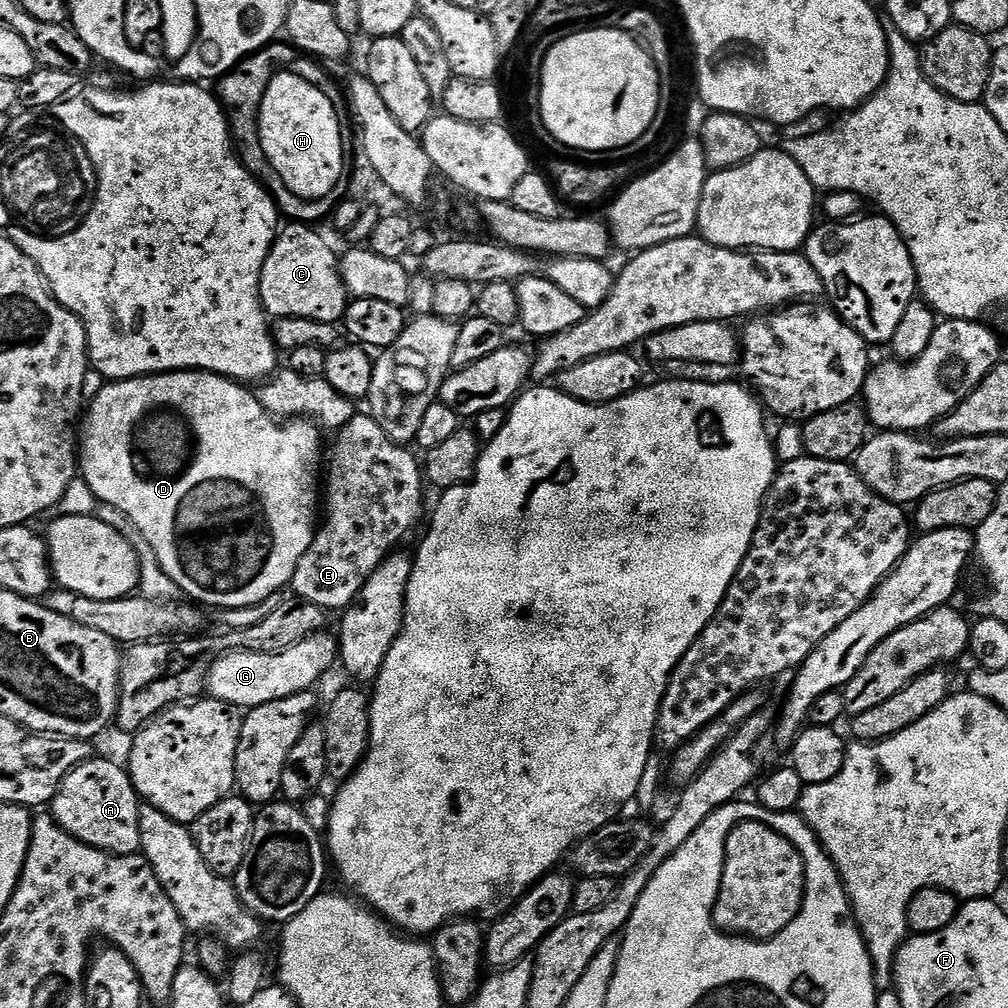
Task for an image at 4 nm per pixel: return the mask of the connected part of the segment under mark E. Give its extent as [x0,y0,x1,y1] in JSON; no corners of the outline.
[291,414,424,610]

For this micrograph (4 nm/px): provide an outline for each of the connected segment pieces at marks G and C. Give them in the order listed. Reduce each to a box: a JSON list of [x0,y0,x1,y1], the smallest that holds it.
[[206,631,338,710],[260,222,350,324]]

